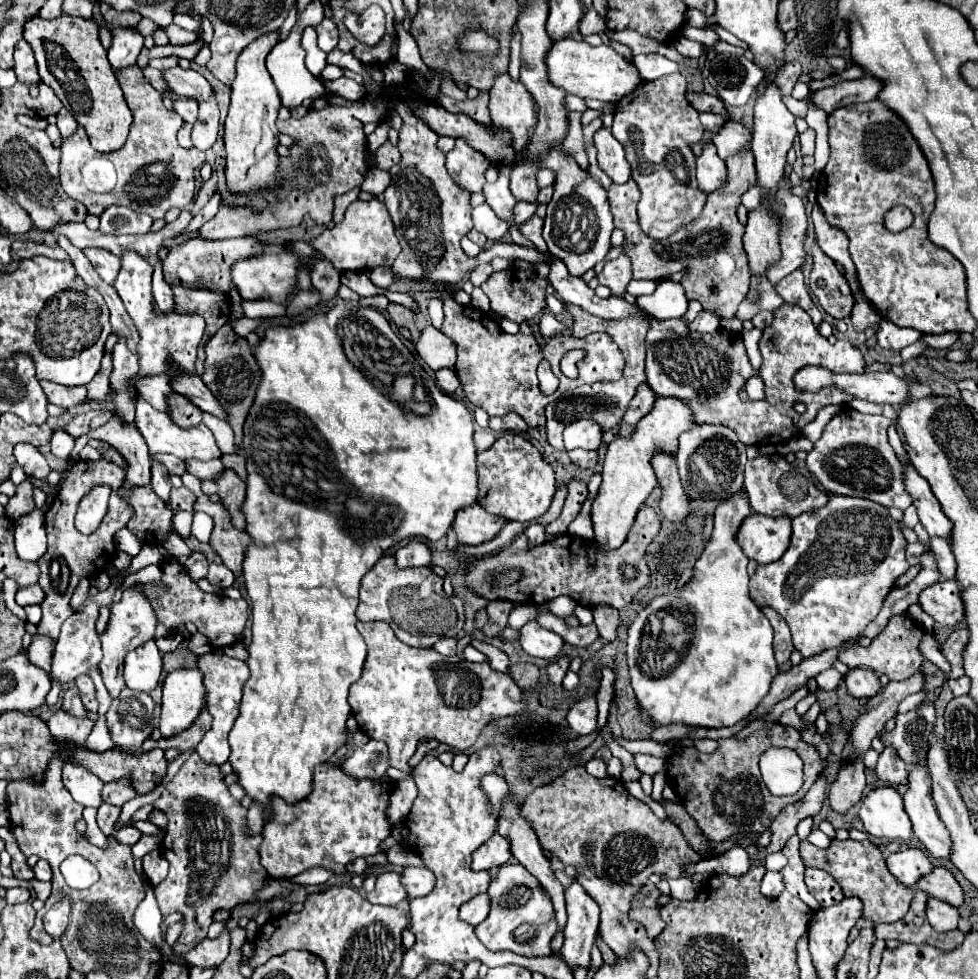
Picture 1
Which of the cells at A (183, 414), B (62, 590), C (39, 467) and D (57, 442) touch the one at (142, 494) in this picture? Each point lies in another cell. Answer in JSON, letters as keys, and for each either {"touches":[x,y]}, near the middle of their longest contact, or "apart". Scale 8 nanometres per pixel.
{"A":"apart","B":{"touches":[131,510]},"C":"apart","D":"apart"}

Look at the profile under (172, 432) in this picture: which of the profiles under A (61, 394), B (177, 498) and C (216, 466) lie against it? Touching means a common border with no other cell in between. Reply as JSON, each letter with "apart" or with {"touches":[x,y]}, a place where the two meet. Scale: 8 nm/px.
{"A":"apart","B":"apart","C":{"touches":[201,459]}}

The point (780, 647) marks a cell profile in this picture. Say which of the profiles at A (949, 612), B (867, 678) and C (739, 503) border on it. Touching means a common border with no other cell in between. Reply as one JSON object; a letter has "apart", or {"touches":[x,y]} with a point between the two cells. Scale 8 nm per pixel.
{"A":"apart","B":"apart","C":{"touches":[772,638]}}

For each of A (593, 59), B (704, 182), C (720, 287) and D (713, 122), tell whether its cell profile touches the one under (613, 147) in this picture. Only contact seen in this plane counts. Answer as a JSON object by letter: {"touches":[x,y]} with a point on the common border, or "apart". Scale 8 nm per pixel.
{"A":"apart","B":"apart","C":{"touches":[622,183]},"D":"apart"}

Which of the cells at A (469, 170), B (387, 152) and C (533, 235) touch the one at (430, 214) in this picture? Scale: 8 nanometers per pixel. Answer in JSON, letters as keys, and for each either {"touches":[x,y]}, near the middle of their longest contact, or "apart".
{"A":{"touches":[452,178]},"B":{"touches":[399,159]},"C":{"touches":[538,250]}}

